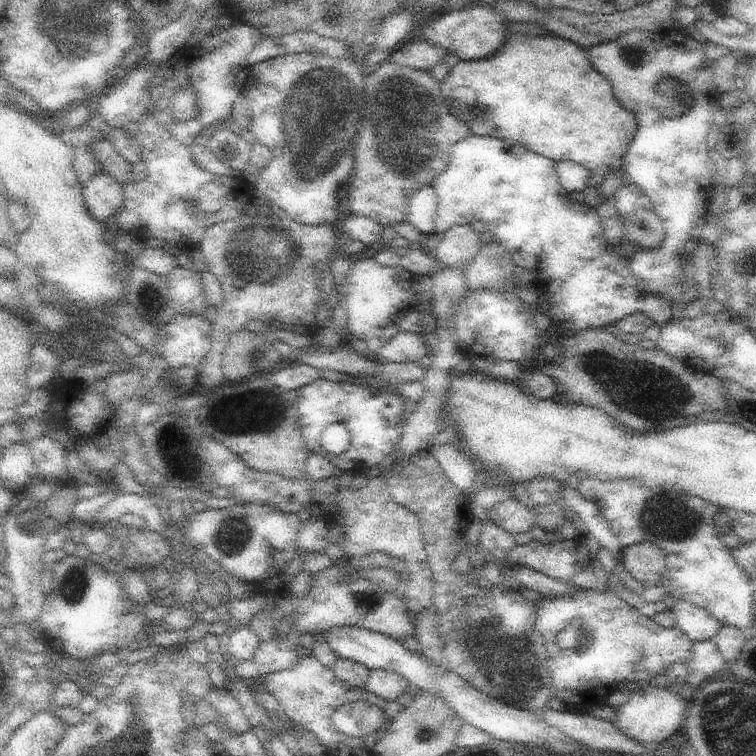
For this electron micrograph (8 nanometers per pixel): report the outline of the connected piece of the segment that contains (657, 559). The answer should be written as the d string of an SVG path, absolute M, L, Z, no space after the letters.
M642 541L625 547L621 561L644 589L659 586L667 571L664 551L650 541Z

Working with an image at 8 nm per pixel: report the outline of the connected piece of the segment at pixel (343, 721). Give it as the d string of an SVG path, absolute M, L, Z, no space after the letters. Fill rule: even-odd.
M367 701L345 703L332 714L336 730L348 737L368 737L379 732L386 722L384 710Z

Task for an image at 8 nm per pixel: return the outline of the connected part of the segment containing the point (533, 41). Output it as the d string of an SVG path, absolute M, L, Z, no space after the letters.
M519 33L513 34L510 38L508 37L507 40L504 41L502 48L500 48L498 52L492 54L492 56L475 61L461 60L456 63L452 67L451 72L449 72L445 79L440 83L441 93L450 114L453 114L456 118L465 122L469 126L471 133L519 142L528 150L552 159L554 162L577 162L589 170L589 185L591 187L601 186L603 178L606 178L607 174L616 172L616 170L621 168L624 155L626 154L628 147L632 144L637 131L637 120L634 113L626 110L615 99L612 83L592 66L587 52L583 48L580 48L580 46L576 45L575 42L561 36L551 35L550 33L536 36L522 35Z

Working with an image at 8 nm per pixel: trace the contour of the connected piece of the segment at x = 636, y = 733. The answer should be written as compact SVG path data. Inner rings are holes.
M650 686L633 694L629 702L619 707L615 725L640 744L660 744L682 731L686 717L686 702L674 690Z

